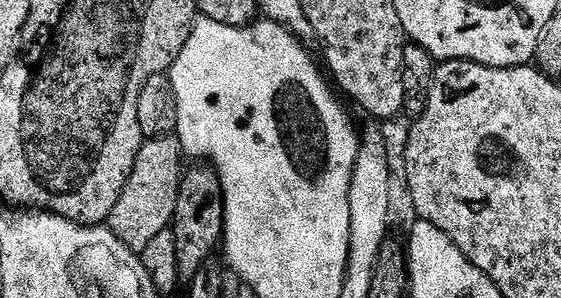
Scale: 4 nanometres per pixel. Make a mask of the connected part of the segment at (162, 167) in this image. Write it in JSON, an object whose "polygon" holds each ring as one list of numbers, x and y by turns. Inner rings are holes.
{"polygon":[[176,136,154,137,146,140,144,144,142,144,139,155,135,159,135,167,123,187,123,195,119,199,119,203,115,203,115,211,111,211,107,222,109,230,112,231,132,253,142,254,151,239,155,238,155,235,159,235,160,232,168,230,170,226,172,226,173,216,175,215,175,203,177,202,179,187,181,186,183,176,181,161,183,162,181,142,177,140]]}

